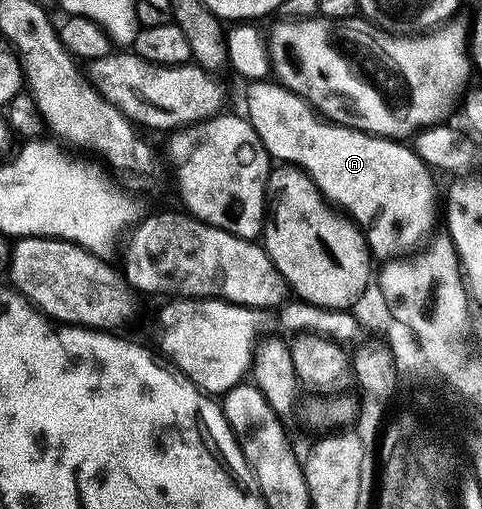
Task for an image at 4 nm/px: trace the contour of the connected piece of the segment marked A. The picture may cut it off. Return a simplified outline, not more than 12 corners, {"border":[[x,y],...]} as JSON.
{"border":[[278,81],[245,117],[307,171],[372,255],[404,252],[435,207],[399,140],[329,122]]}

